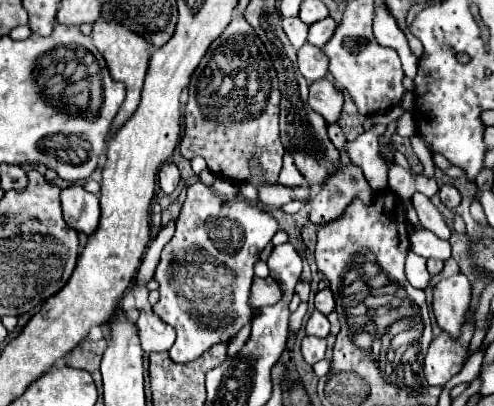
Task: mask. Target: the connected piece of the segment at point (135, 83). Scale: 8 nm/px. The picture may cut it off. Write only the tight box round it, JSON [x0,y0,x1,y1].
[91,17,149,133]

